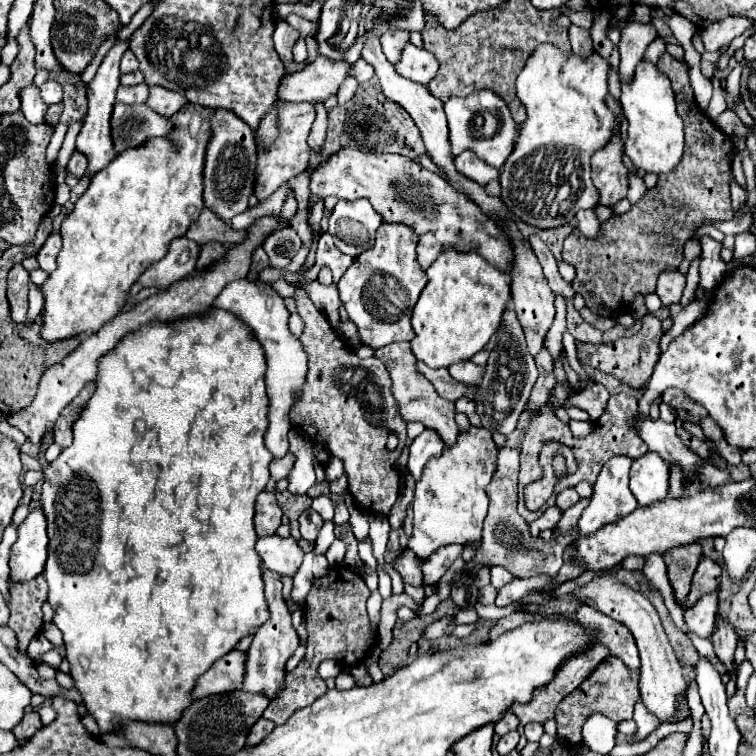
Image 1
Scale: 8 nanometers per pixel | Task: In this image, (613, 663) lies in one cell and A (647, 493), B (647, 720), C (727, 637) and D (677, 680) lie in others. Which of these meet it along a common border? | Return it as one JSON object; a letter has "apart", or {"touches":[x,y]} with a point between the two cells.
{"A":"apart","B":{"touches":[633,707]},"C":"apart","D":{"touches":[638,683]}}

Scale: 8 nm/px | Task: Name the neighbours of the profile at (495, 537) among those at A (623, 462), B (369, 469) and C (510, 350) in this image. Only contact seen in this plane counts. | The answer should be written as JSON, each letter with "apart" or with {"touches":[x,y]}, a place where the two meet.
{"A":{"touches":[571,540]},"B":"apart","C":{"touches":[514,429]}}

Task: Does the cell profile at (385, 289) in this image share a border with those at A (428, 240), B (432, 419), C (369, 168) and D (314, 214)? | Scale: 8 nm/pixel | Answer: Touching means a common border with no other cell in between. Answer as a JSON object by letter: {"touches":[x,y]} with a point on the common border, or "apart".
{"A":{"touches":[416,256]},"B":{"touches":[392,343]},"C":{"touches":[404,226]},"D":"apart"}

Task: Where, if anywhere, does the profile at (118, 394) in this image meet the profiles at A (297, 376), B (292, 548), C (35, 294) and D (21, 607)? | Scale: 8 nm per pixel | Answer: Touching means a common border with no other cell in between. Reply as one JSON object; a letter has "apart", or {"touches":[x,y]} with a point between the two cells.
{"A":{"touches":[265,372]},"B":{"touches":[258,553]},"C":"apart","D":{"touches":[46,585]}}

